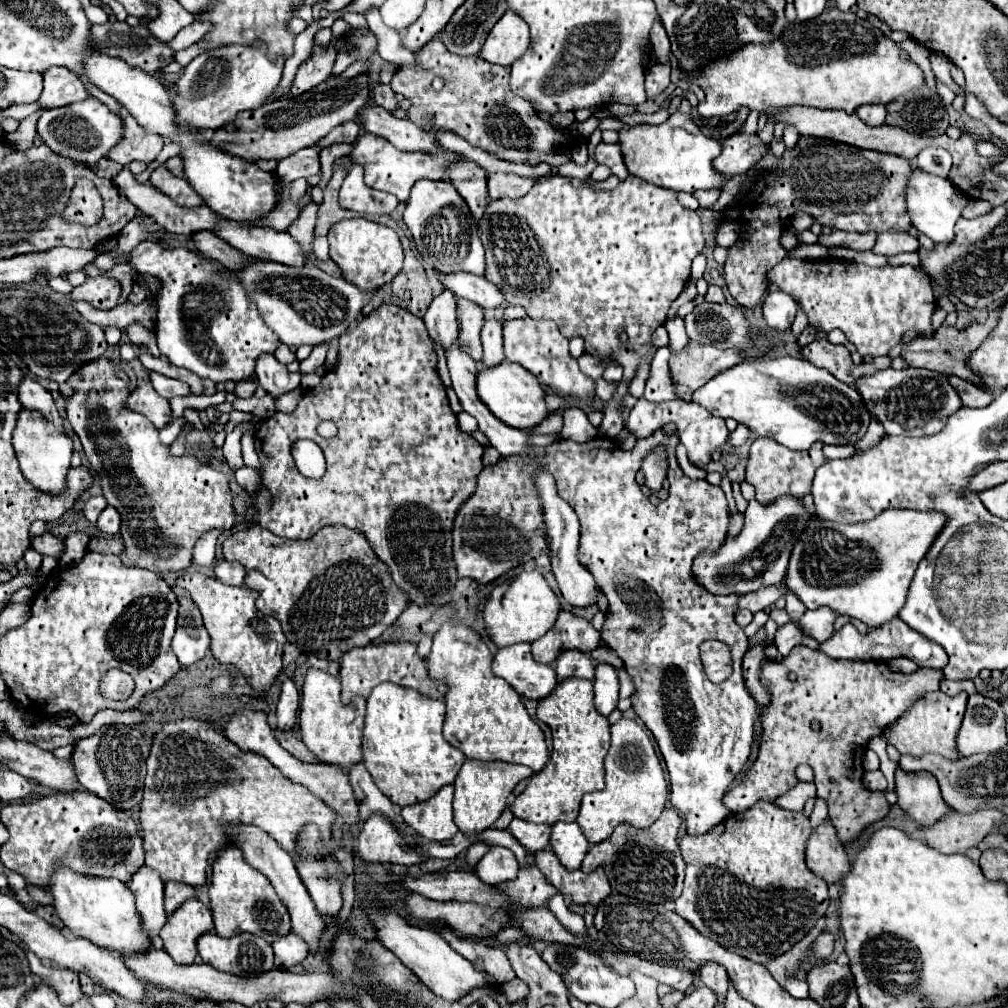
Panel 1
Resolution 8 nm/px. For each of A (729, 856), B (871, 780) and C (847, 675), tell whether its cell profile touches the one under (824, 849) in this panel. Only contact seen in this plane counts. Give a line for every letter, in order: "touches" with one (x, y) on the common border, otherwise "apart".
A: touches (806, 863)
B: apart
C: touches (836, 830)

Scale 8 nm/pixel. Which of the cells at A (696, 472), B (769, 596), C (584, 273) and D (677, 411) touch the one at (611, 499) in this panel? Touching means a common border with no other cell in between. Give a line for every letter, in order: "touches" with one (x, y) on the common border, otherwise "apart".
A: touches (681, 468)
B: touches (737, 601)
C: touches (608, 437)
D: touches (650, 435)

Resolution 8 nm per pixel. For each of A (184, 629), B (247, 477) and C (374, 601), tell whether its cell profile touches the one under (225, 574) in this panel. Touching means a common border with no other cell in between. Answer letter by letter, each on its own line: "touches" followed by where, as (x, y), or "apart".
A: apart
B: apart
C: touches (241, 565)

